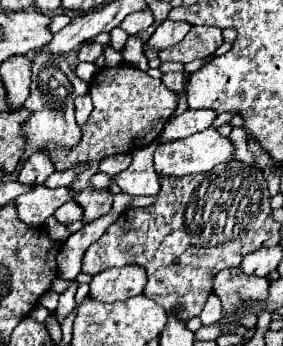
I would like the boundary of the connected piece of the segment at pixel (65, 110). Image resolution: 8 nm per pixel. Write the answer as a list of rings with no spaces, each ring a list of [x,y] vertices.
[[[35,50],[33,58],[33,76],[31,76],[31,96],[23,104],[31,114],[27,122],[23,124],[23,136],[29,146],[39,148],[41,152],[47,152],[49,144],[57,146],[77,146],[81,142],[81,128],[75,122],[75,98],[89,92],[89,84],[77,78],[77,74],[71,70],[71,66],[65,62],[65,56],[49,54],[47,50]]]

